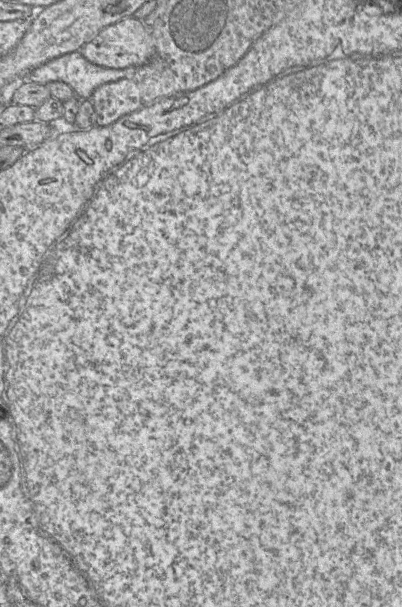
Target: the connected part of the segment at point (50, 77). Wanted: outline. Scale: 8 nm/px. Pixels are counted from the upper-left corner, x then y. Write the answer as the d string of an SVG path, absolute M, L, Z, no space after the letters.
M74 51L31 70L25 79L45 85L52 81L62 81L74 90L79 99L89 99L97 87L131 78L135 72L135 67L112 69L93 64L80 51Z

